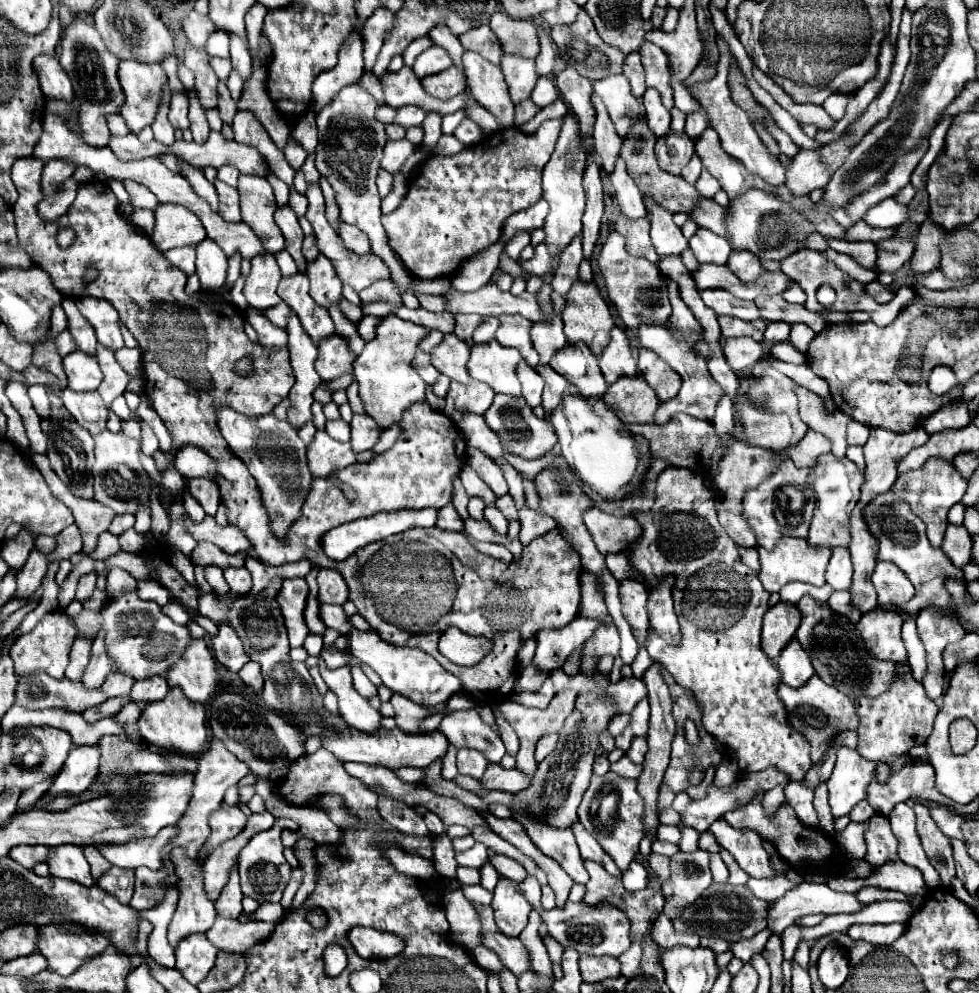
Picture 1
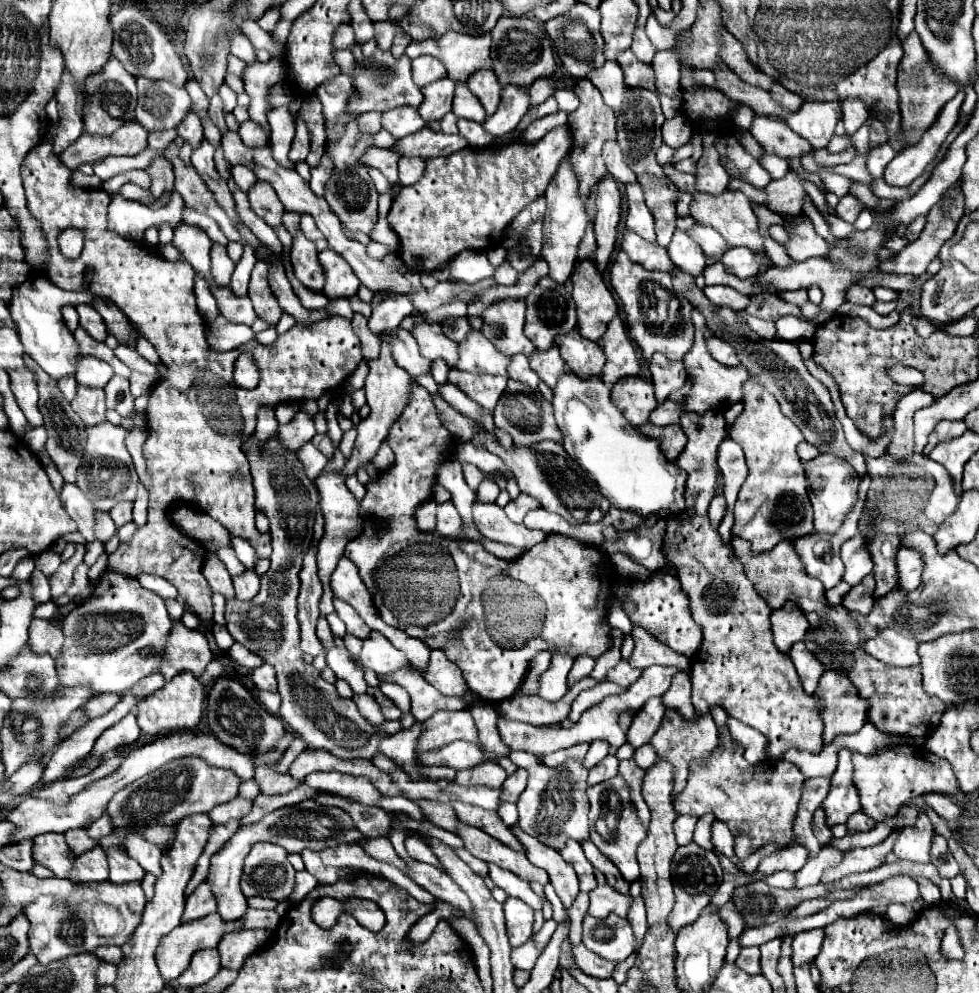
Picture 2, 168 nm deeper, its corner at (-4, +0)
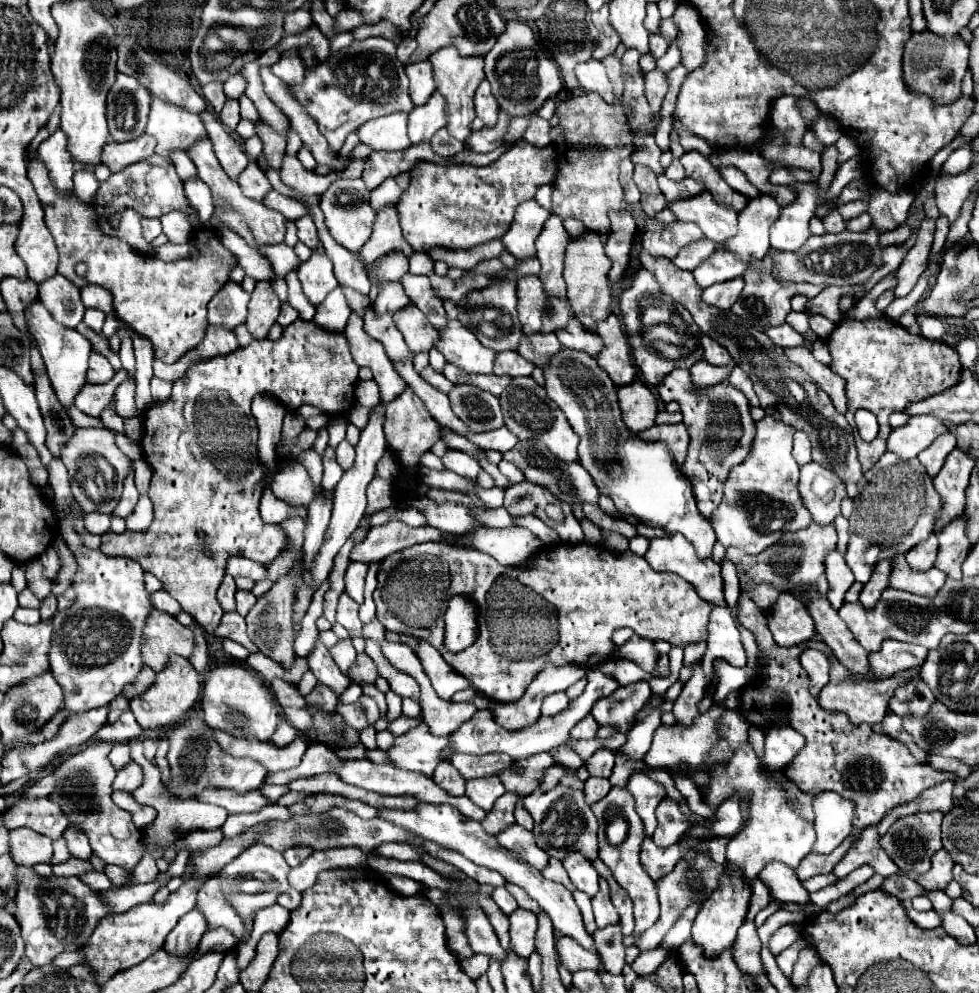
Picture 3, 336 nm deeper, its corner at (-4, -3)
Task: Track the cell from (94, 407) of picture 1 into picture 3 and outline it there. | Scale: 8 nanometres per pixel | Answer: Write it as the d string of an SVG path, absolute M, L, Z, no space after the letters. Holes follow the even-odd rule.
M119 370L115 373L115 376L105 384L85 384L85 386L81 388L81 392L75 396L75 406L77 406L81 412L85 412L87 416L99 418L101 412L105 410L105 406L109 404L109 400L112 399L112 395L117 386L128 378L129 376L125 374L125 370Z

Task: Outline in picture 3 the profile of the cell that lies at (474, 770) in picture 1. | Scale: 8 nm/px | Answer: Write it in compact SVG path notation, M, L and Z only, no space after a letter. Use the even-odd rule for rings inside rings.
M487 776L487 778L475 778L465 782L465 796L473 800L483 810L491 810L495 800L505 794L505 786L501 784L499 776Z

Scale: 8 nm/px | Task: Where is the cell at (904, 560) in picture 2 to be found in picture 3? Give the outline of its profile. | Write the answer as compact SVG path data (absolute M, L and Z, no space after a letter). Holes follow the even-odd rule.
M931 534L925 542L919 542L917 546L913 546L907 554L907 562L915 572L927 572L935 566L935 558L937 558L937 536Z

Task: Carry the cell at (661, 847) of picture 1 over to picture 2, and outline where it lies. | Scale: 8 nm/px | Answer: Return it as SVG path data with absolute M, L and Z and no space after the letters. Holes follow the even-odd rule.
M677 817L673 827L675 827L675 837L677 837L677 843L679 845L687 845L691 839L693 839L693 831L695 831L695 823L697 823L697 817Z

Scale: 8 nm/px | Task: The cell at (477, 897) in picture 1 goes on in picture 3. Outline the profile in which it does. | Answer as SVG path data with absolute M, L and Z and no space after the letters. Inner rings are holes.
M501 886L501 888L495 888L491 898L495 900L495 904L497 904L497 906L507 914L507 916L517 908L517 900L515 900L515 898L513 898L513 896L503 888L503 886Z

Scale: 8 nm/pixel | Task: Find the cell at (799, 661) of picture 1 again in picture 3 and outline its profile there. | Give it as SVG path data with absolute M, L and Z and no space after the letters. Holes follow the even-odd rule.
M805 648L801 652L801 666L803 670L809 674L811 678L811 686L809 692L813 696L817 696L821 692L821 688L829 682L829 658L815 648Z

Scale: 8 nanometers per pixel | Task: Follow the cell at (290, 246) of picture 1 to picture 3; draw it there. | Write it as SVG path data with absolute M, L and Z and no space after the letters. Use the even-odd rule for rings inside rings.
M313 250L311 258L307 262L299 264L297 274L299 274L299 280L303 284L303 292L311 300L313 306L321 304L325 300L325 296L333 288L339 286L335 276L333 276L331 260L325 254L317 252L317 250Z

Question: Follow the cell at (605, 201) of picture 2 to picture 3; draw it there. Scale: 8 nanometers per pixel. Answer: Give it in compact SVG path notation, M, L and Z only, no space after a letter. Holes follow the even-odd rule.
M611 210L609 212L611 220L611 232L605 242L605 252L611 260L611 270L609 270L609 280L621 280L623 270L629 264L629 252L631 252L631 242L637 232L637 224L631 216L629 210Z

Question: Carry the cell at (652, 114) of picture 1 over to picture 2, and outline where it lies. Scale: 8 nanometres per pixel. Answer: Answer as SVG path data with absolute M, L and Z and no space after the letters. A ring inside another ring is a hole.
M673 117L673 119L667 119L663 123L663 143L667 143L669 147L681 147L685 143L689 143L691 135L693 135L693 125L687 117Z

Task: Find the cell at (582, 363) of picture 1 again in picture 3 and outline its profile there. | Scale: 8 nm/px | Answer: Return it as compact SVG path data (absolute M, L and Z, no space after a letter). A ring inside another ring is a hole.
M575 318L569 320L569 324L565 326L565 330L557 332L557 338L559 338L559 342L565 348L585 352L585 354L589 354L593 358L597 358L599 352L601 352L601 348L603 348L601 338L595 332L587 332Z

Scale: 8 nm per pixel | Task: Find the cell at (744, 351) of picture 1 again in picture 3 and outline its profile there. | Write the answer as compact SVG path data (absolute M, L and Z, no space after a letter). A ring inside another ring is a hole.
M701 336L701 346L703 346L703 350L705 350L705 354L703 354L703 358L709 362L709 364L713 364L713 366L727 366L729 362L731 362L731 356L729 356L729 352L723 348L723 346L719 346L713 338L709 338L709 336Z

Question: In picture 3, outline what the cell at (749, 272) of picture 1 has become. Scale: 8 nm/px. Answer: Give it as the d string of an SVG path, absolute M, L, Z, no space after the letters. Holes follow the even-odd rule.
M717 248L713 252L713 256L709 256L709 260L705 260L705 264L701 264L701 268L693 270L693 276L701 288L707 288L715 282L725 282L725 280L743 276L745 268L747 268L747 264L743 260L739 260L733 252Z

